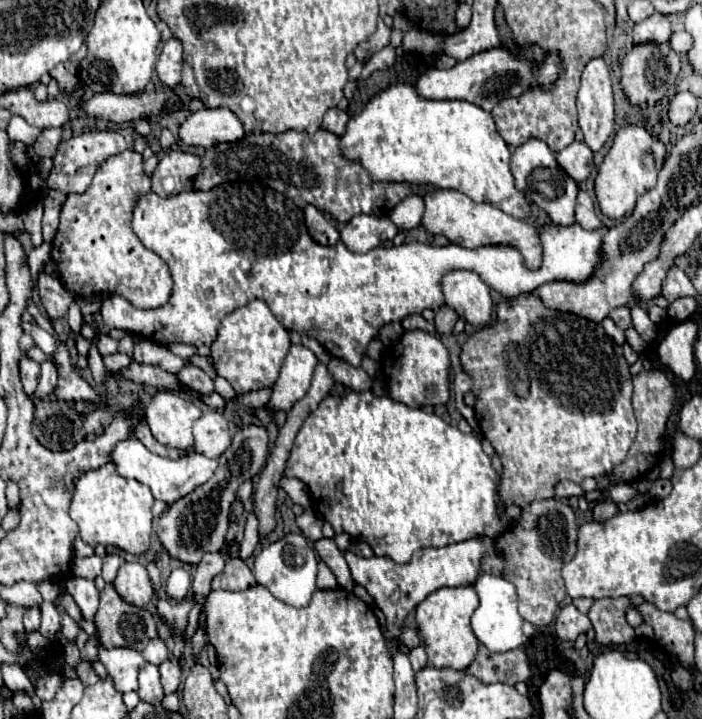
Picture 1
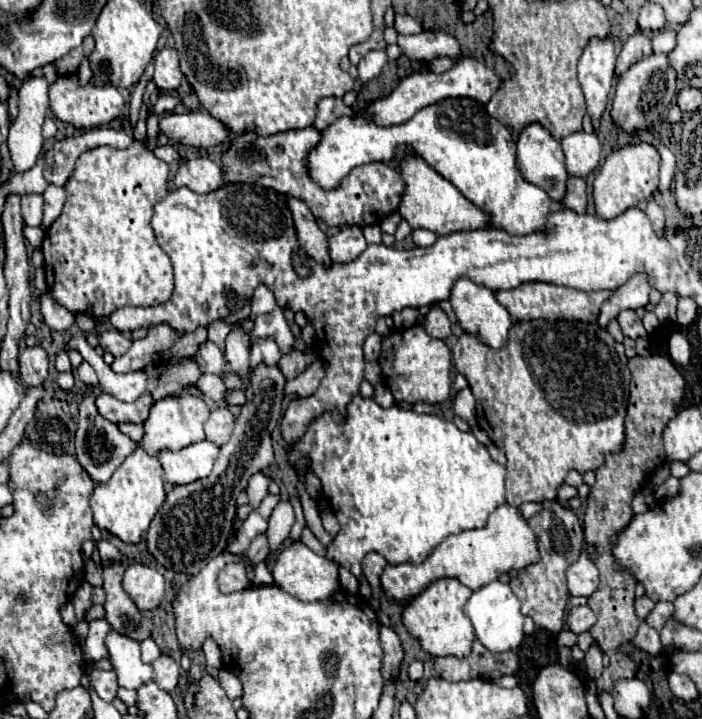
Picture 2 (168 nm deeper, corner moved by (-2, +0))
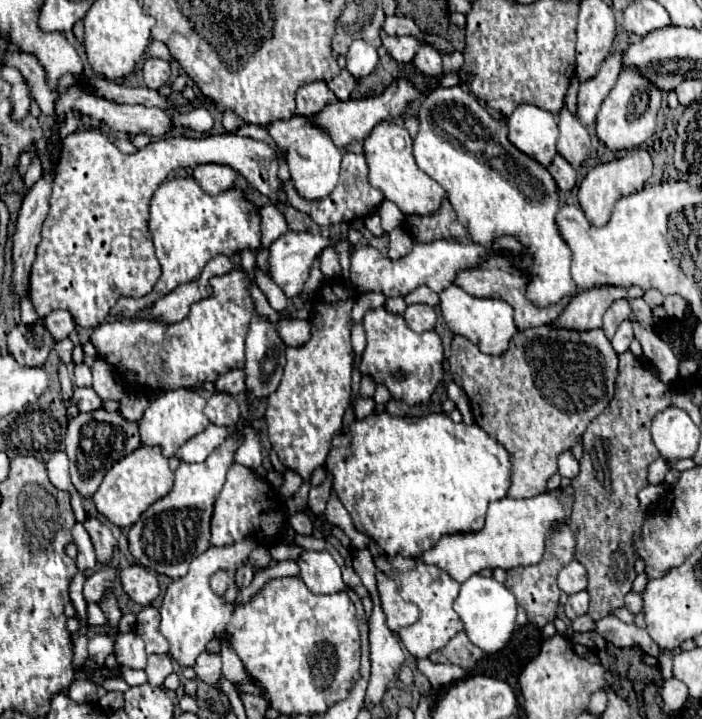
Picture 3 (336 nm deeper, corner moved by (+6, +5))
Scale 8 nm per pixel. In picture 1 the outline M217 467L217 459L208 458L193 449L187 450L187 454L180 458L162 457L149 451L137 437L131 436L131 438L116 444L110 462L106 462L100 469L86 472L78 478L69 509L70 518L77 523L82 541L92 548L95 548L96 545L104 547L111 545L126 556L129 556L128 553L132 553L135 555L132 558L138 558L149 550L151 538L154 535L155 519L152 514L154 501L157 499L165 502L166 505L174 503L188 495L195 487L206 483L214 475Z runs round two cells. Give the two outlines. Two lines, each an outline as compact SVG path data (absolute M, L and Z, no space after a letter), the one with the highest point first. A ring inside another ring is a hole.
M137 437L119 441L113 448L111 460L116 464L117 473L122 477L133 478L147 486L155 500L163 501L166 505L188 495L195 487L208 481L218 467L218 460L206 457L196 450L187 450L180 458L171 459L152 453Z
M110 460L100 469L86 472L78 478L69 514L77 523L79 536L84 543L92 548L111 545L126 556L132 553L135 555L132 558L138 558L149 550L154 535L154 501L147 486L136 479L118 475L116 464Z

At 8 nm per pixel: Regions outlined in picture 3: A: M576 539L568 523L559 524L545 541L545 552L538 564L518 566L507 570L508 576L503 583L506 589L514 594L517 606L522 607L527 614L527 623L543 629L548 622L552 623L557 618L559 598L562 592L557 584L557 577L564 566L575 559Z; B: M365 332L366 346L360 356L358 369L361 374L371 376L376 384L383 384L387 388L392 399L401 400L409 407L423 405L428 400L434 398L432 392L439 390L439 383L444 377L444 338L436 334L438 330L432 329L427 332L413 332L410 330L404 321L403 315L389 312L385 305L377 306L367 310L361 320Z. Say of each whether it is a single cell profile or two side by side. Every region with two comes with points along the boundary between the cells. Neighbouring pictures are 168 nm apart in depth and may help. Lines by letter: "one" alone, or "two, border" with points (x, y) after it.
A: one
B: one

